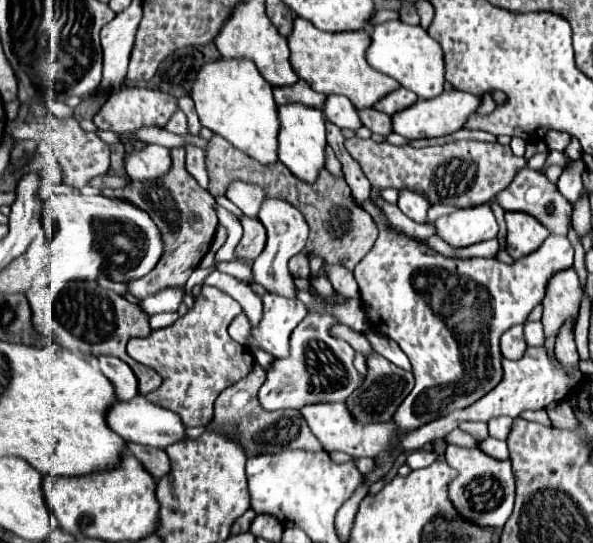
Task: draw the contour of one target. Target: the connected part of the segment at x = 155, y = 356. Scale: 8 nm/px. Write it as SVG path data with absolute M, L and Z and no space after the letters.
M201 287L199 297L185 317L179 317L173 325L151 331L149 337L135 337L127 343L129 357L155 369L163 383L151 391L145 399L177 413L187 427L205 427L213 415L213 403L217 395L243 379L253 367L253 355L245 345L233 341L227 333L231 319L241 313L241 305L219 291L217 287Z

